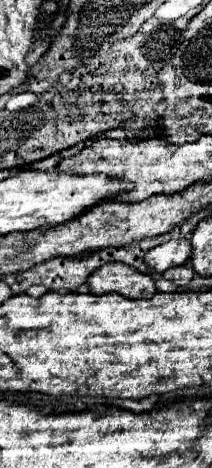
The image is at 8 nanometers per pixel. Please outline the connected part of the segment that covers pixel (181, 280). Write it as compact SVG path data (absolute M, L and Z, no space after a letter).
M182 264L182 266L174 266L174 268L170 268L170 270L166 270L162 276L166 278L166 280L174 280L174 284L178 286L178 288L184 288L190 280L192 280L192 266L188 266L188 264Z

